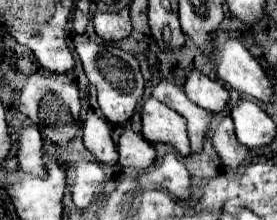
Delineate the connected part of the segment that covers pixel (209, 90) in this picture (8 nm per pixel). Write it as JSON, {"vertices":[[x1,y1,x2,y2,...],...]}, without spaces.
{"vertices":[[192,71,188,75,184,89,186,89,188,99,192,99,196,105,200,105,202,109,212,111,212,113,224,111,228,97,230,97,222,83,202,75,200,71]]}

